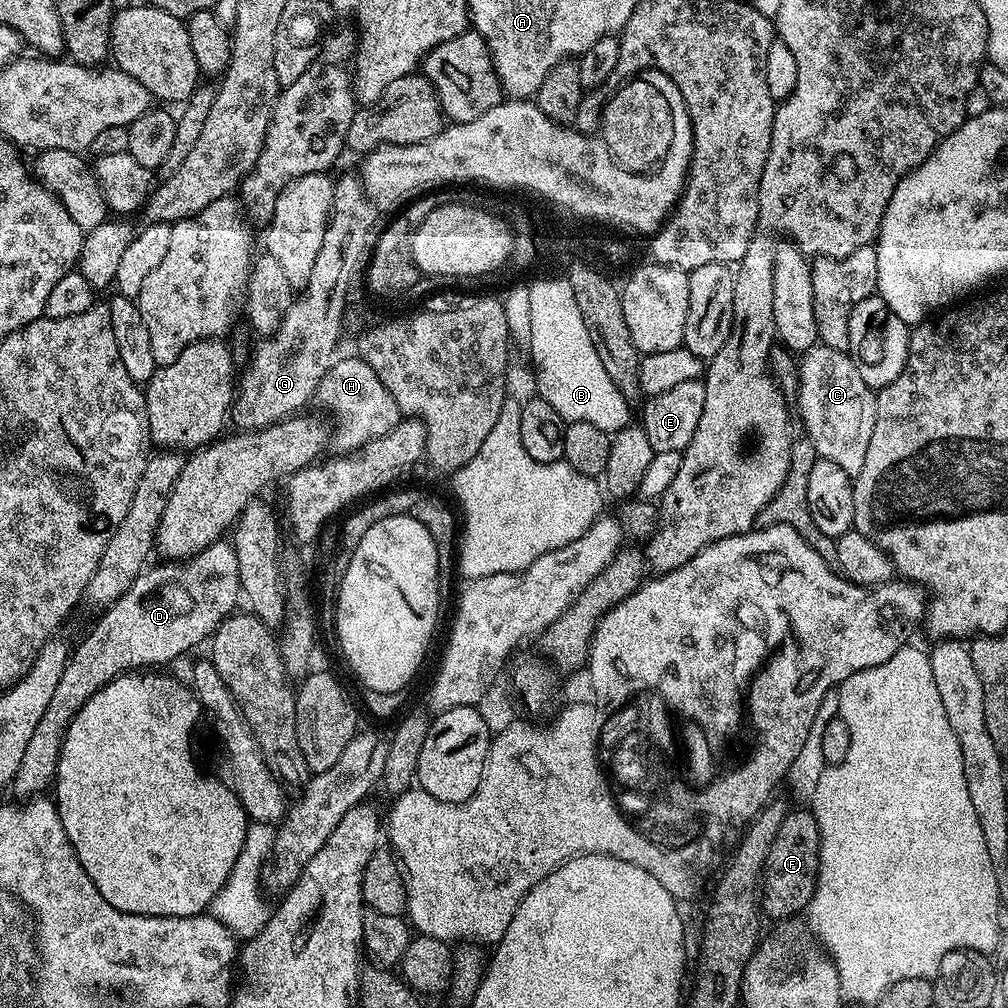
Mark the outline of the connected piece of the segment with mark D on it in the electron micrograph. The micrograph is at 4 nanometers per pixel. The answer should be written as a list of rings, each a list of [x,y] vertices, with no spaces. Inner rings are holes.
[[[227,539],[215,540],[188,560],[160,562],[157,568],[152,567],[145,567],[130,590],[103,609],[104,617],[77,648],[71,649],[50,706],[46,706],[46,714],[42,714],[26,754],[22,754],[22,766],[12,779],[10,788],[20,795],[17,797],[36,798],[53,787],[66,730],[95,692],[117,676],[168,664],[186,655],[203,640],[205,643],[216,627],[237,611],[236,603],[241,603],[238,558]]]

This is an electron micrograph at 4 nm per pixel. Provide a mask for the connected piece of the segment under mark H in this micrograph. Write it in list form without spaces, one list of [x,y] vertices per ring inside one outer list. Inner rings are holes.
[[[356,354],[332,363],[330,370],[326,370],[326,374],[318,382],[314,400],[332,415],[334,431],[330,436],[330,444],[340,454],[355,452],[374,438],[390,434],[390,430],[394,430],[394,426],[398,426],[402,418],[398,402],[394,402],[390,390],[386,390],[386,386],[378,382],[378,374],[374,374],[374,370],[370,370],[370,366],[366,366],[366,362]]]

